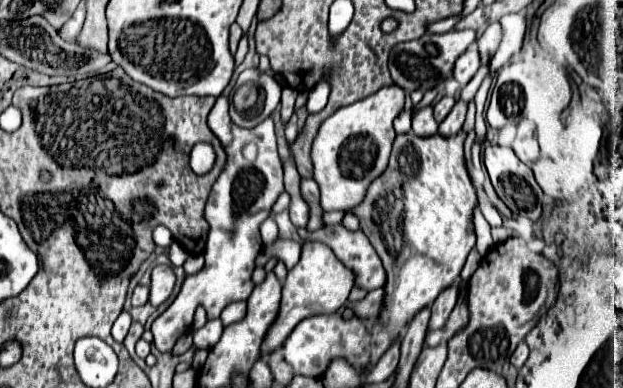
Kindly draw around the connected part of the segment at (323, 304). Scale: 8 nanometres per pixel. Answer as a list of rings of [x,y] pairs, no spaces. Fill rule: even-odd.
[[[305,241],[302,245],[301,259],[285,279],[279,319],[275,319],[275,325],[267,333],[263,353],[269,353],[277,345],[281,345],[299,321],[313,315],[337,313],[345,305],[349,291],[353,289],[353,273],[335,257],[335,253],[327,245],[317,241]]]

